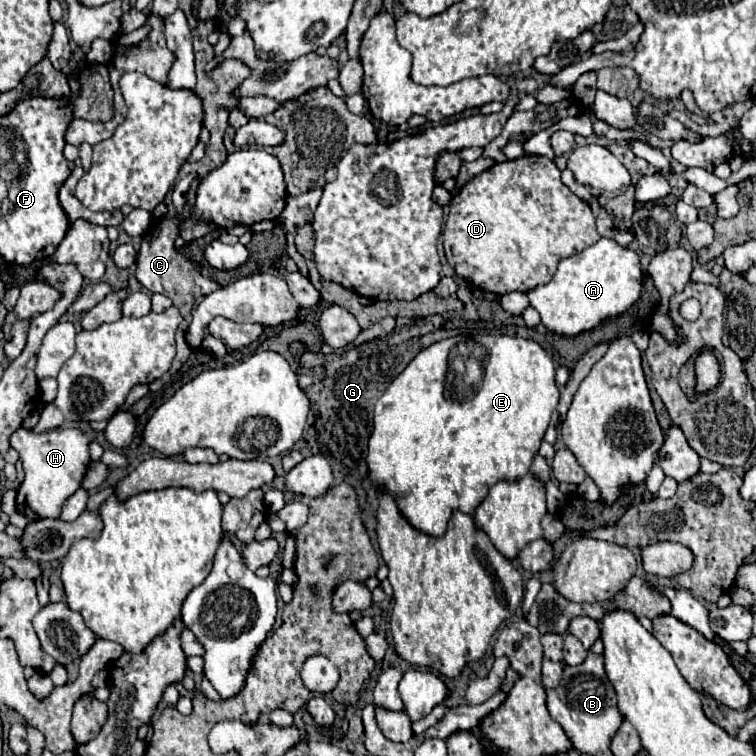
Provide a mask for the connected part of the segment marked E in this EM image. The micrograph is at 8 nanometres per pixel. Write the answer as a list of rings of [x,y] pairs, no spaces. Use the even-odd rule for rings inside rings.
[[[505,334],[475,336],[475,338],[453,336],[453,338],[439,340],[439,342],[431,344],[429,348],[423,348],[409,362],[409,366],[389,384],[389,388],[383,392],[383,396],[375,404],[375,418],[373,418],[375,428],[373,428],[373,434],[369,438],[369,454],[367,454],[367,464],[369,464],[373,484],[379,490],[385,490],[395,498],[399,510],[403,512],[403,516],[409,520],[411,526],[415,526],[417,530],[421,530],[429,536],[441,536],[441,534],[445,534],[445,526],[447,526],[447,520],[449,520],[453,510],[473,514],[475,508],[485,500],[487,492],[491,490],[491,486],[495,482],[517,480],[529,470],[533,456],[537,454],[539,444],[543,440],[543,434],[549,426],[551,414],[557,408],[557,402],[559,402],[559,388],[555,384],[555,366],[553,366],[553,360],[547,356],[547,352],[537,342],[517,338],[517,336],[505,336]]]

